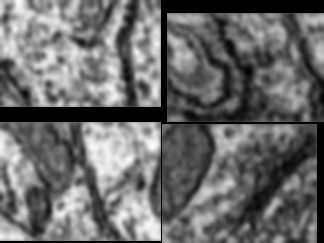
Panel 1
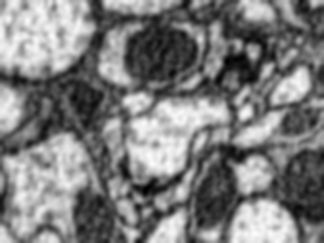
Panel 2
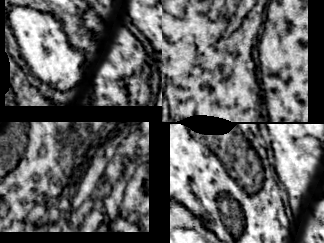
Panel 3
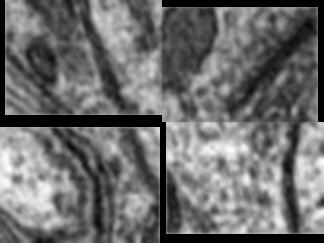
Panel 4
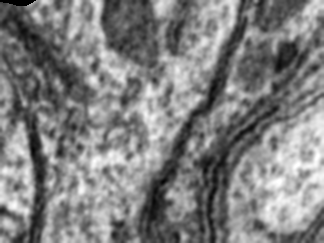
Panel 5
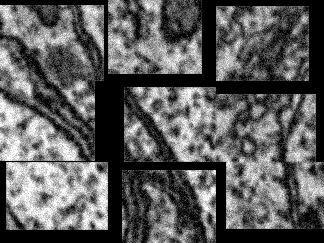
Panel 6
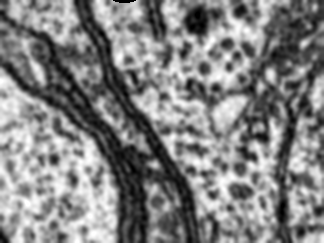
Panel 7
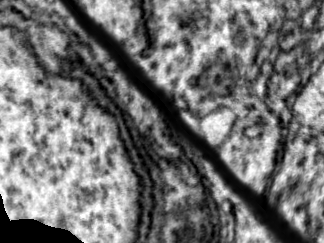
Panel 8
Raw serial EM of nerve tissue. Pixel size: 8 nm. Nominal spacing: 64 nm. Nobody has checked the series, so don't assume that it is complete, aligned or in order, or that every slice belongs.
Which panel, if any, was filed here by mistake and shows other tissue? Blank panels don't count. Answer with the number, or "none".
2

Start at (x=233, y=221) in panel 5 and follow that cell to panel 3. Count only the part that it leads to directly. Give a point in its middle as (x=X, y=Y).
(x=45, y=48)

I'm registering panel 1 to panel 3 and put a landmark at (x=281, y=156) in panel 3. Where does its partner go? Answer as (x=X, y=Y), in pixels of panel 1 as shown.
(x=88, y=136)

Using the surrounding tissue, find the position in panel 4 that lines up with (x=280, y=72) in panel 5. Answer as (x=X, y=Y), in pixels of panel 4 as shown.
(x=47, y=65)

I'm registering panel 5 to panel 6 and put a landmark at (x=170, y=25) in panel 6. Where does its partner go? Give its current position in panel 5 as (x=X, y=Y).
(x=139, y=32)

